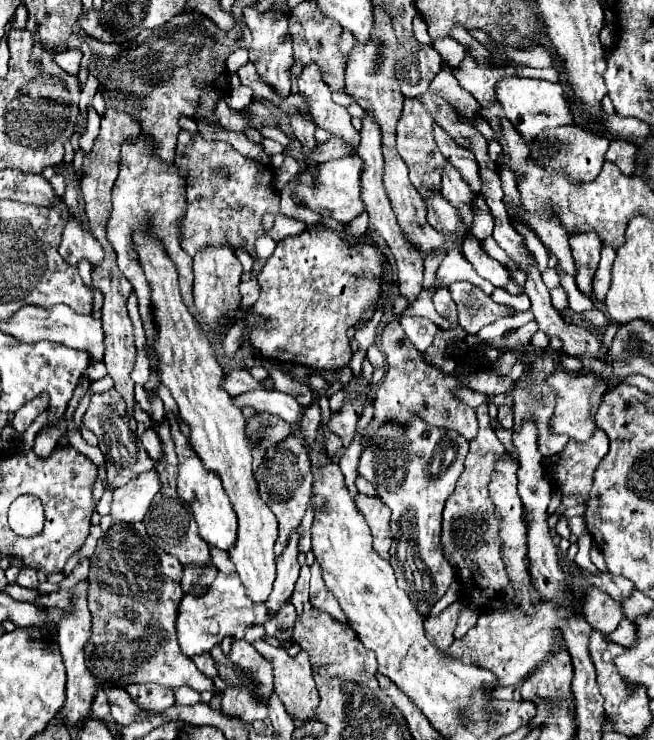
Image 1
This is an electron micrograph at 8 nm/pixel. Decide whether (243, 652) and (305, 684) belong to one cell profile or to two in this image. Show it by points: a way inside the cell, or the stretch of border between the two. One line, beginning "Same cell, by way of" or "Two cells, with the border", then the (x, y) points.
Two cells, with the border (254, 644), (255, 649), (258, 649), (259, 653), (262, 653), (267, 659), (269, 659), (269, 661), (271, 661), (274, 673), (273, 691)

